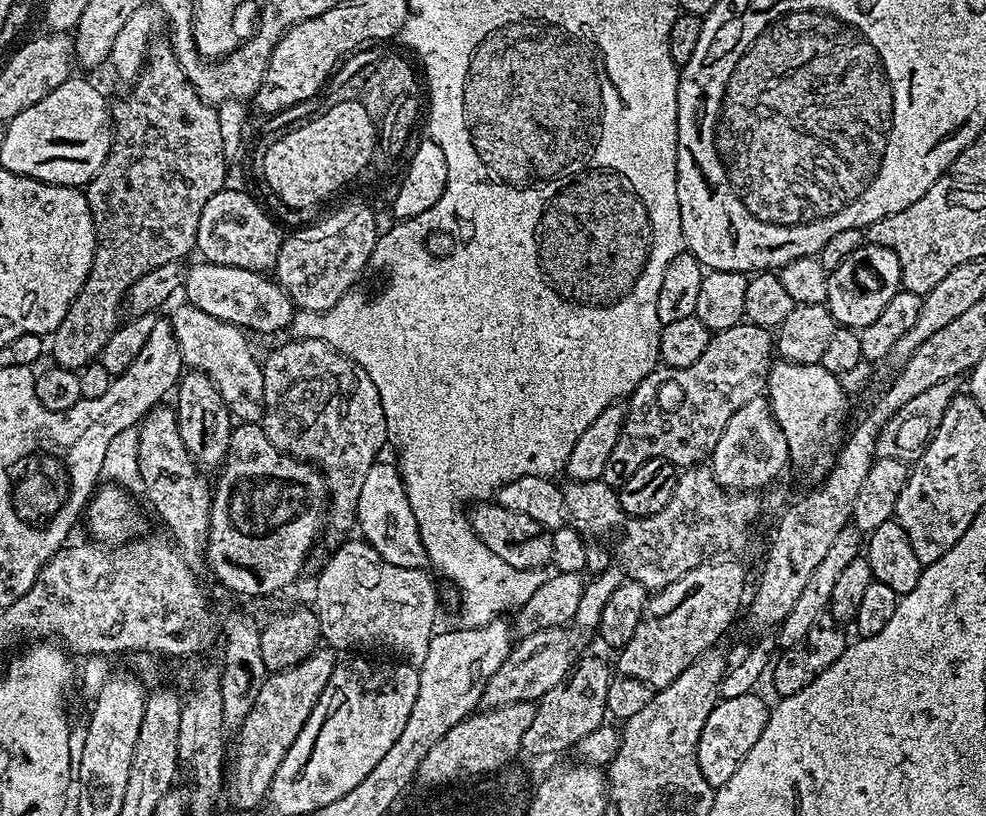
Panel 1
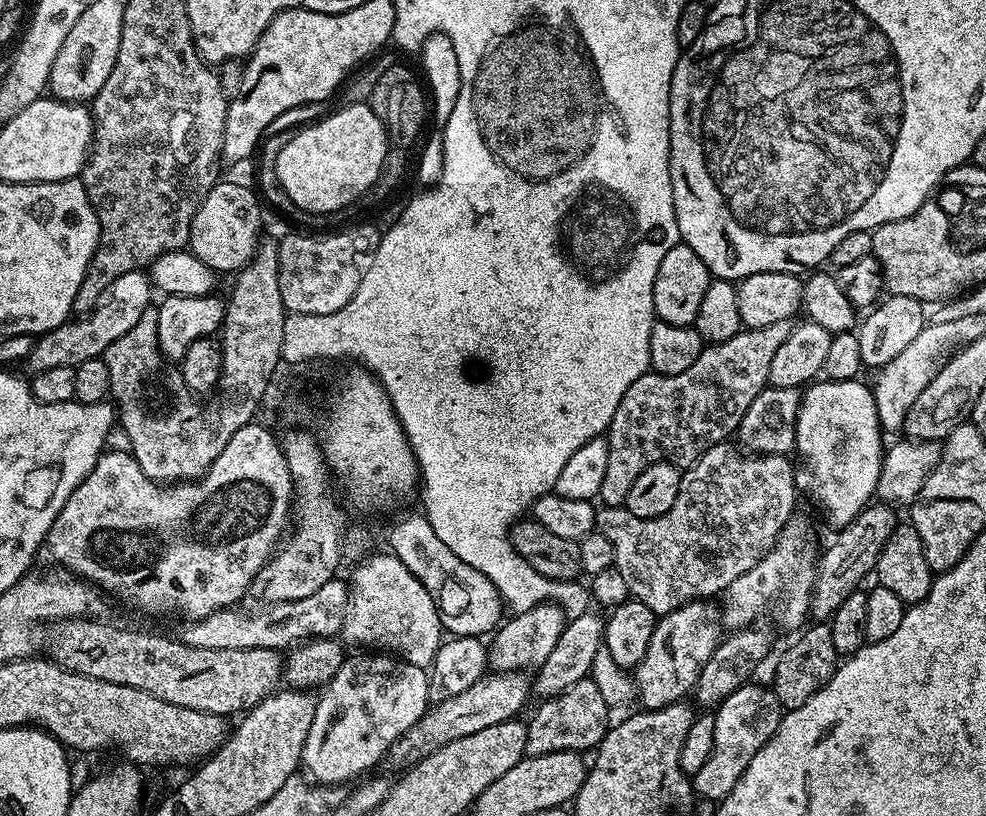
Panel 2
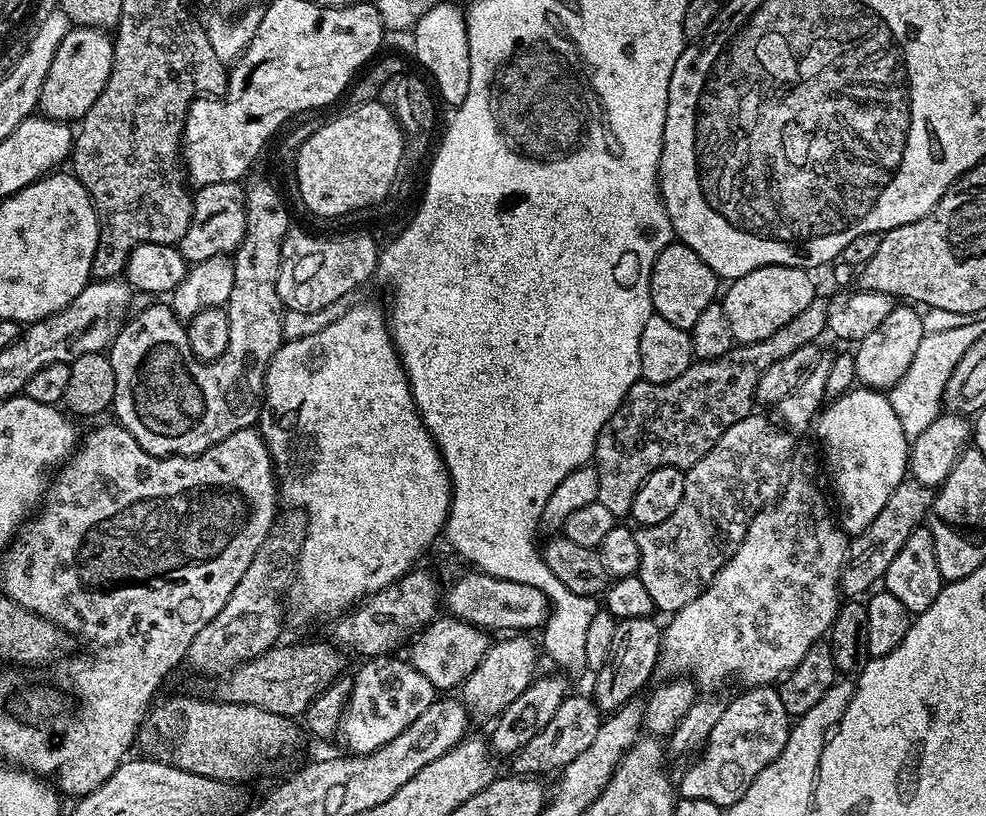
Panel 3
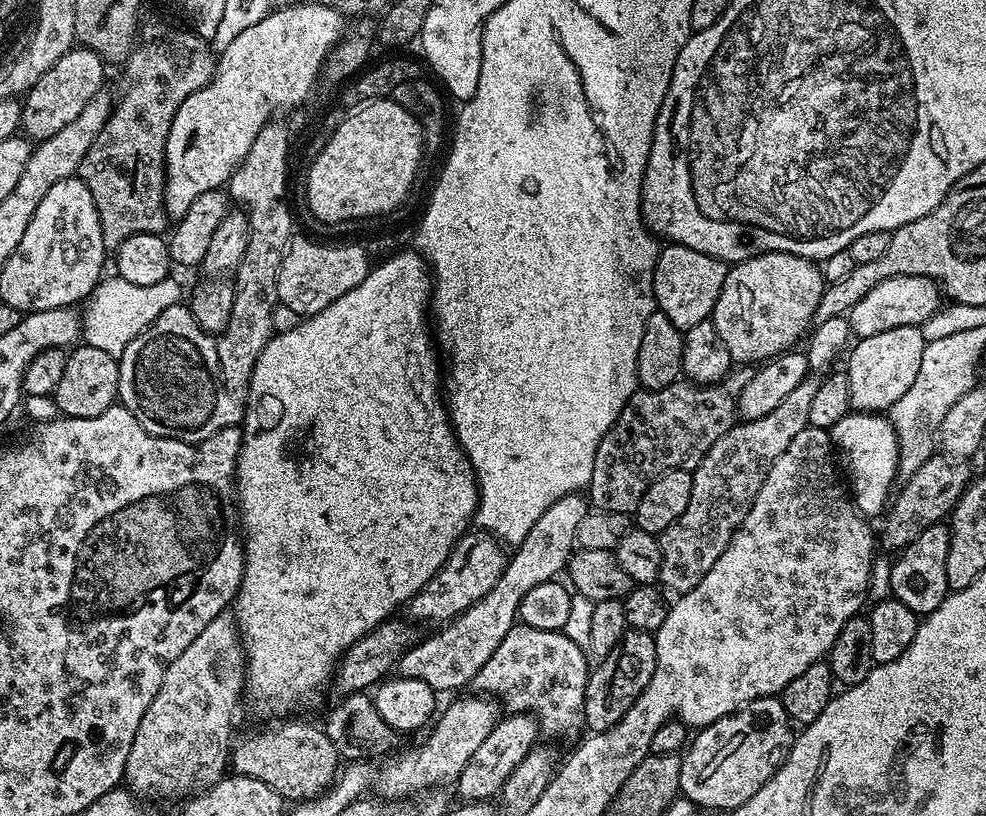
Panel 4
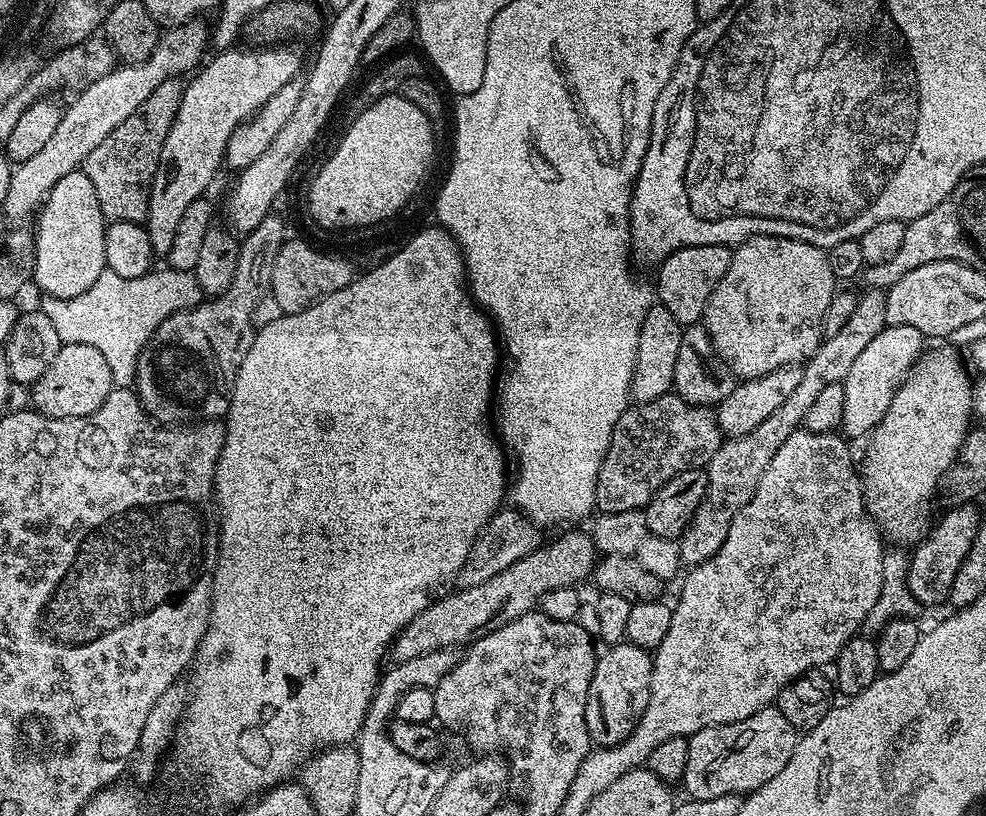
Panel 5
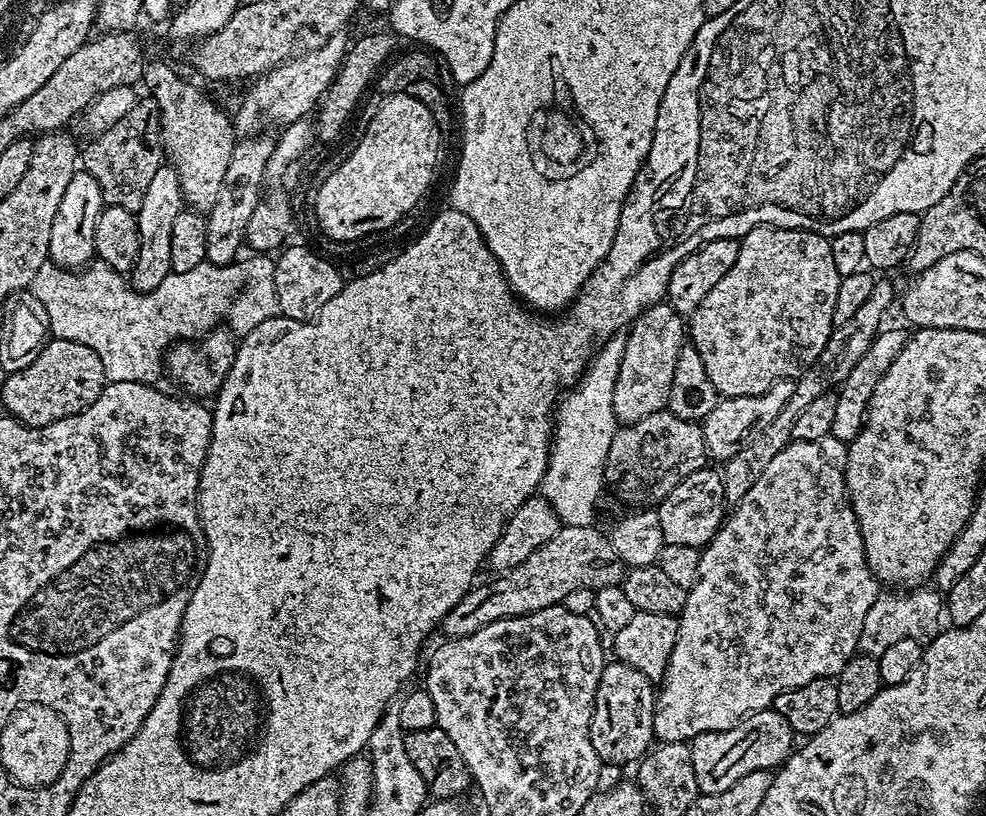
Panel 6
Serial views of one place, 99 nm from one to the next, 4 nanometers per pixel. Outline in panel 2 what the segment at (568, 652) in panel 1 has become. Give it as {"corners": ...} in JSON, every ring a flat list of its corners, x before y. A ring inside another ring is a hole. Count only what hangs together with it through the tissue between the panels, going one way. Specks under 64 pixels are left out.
{"corners":[[493,671,486,674,470,690,462,690,462,694,454,694,450,698,433,703,423,718,414,722,410,730,392,746,390,760,396,764,411,765,423,756,434,754,451,740,462,738,466,734,478,734,478,730,486,730,486,726,498,726,498,722,519,717,524,703,530,697,530,680,523,671]]}

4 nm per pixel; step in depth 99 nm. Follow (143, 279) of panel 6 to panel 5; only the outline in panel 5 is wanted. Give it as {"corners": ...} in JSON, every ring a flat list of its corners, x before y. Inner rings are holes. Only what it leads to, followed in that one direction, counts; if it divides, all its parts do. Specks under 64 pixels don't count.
{"corners":[[288,46,240,47,217,51,216,57,212,61,209,59,191,77,193,80,184,84,176,121,170,126,170,134,166,134,160,165,150,190,146,227,150,246,157,257,166,258,170,254,174,233,178,231,178,222,186,206,207,193,204,191,211,186,216,171,222,168,230,134,234,134,239,124,245,124,267,100,274,98,282,86,301,75,300,56,294,49,284,48]]}

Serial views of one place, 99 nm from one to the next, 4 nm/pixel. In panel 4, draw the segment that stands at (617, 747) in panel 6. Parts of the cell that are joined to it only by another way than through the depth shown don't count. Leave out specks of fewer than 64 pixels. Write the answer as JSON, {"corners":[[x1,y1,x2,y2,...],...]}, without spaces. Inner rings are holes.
{"corners":[[629,628,627,632,622,634,622,638,618,642,618,646,614,646,614,650,610,650,610,654,606,654,604,660,599,661,591,669,588,677,588,685,584,691,584,722,592,732,605,732,610,726,614,726,626,714,626,710,630,710,630,706,634,706,634,702,642,694,642,690,646,690,646,686,650,682,650,678,654,674,654,666,656,665,656,638,651,632,643,632,637,628]]}

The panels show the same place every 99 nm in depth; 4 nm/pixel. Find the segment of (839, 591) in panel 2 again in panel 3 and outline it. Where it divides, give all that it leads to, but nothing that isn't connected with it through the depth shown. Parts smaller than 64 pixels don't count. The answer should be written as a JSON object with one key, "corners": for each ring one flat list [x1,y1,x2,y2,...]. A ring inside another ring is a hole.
{"corners":[[915,482,900,484,898,490,890,494,886,506,882,506,882,514,878,514,878,518,874,518,874,522,870,522,870,526,866,526,862,534,851,537,842,577,842,592,845,597,863,597,883,581,890,562,894,562,898,550,906,546,906,538,910,538,910,534,914,534,914,530,925,523,932,506,933,495,933,489,926,488,923,484]]}

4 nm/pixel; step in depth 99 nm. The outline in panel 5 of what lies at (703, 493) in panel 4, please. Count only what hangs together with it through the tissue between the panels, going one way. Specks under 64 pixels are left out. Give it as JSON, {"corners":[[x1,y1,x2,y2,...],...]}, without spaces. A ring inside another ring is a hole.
{"corners":[[868,290,865,293,865,296,861,295,857,299,854,314,850,314,848,321,838,329,838,334,824,336,821,339,818,350,803,365,802,383,790,393,790,398,786,398,786,402,782,402,782,406,778,406,778,410,774,410,774,414,770,414,770,418,766,418,766,422,762,422,762,426,750,430,750,434,746,434,742,438,725,439,714,454,714,458,710,458,706,469,708,492,704,495,704,501,698,506,694,518,688,523,686,530,678,537,681,565,695,566,706,562,719,550,722,542,726,542,726,534,730,534,730,522,734,522,738,510,742,510,742,506,746,506,746,502,750,502,750,498,754,498,754,490,758,490,758,482,762,482,762,474,766,474,766,466,770,466,770,458,774,458,774,454,778,454,778,449,782,447,782,442,786,442,786,438,790,438,790,434,797,432,803,425,806,410,814,403,816,395,825,386,843,384,846,373,850,370,850,365,858,359,858,354,862,354,863,348,874,339,874,334,878,334,885,328,885,293,880,290]]}

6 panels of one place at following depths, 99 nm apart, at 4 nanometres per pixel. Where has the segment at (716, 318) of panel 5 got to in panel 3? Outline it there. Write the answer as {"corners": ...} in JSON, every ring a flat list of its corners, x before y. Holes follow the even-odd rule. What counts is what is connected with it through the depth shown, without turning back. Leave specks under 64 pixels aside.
{"corners":[[767,264,758,270,750,270,742,278,731,281,722,296,726,322,736,344,753,344,770,338,770,334,782,330,790,318,802,314,810,302,817,299,813,273,807,268]]}

